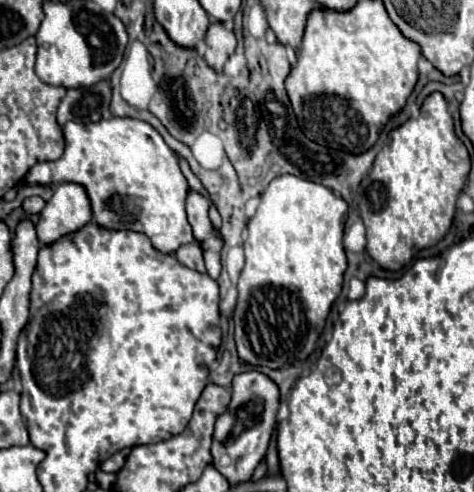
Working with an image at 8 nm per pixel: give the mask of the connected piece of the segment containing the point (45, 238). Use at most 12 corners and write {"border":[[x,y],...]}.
{"border":[[60,183],[40,213],[42,247],[90,223],[90,201]]}

